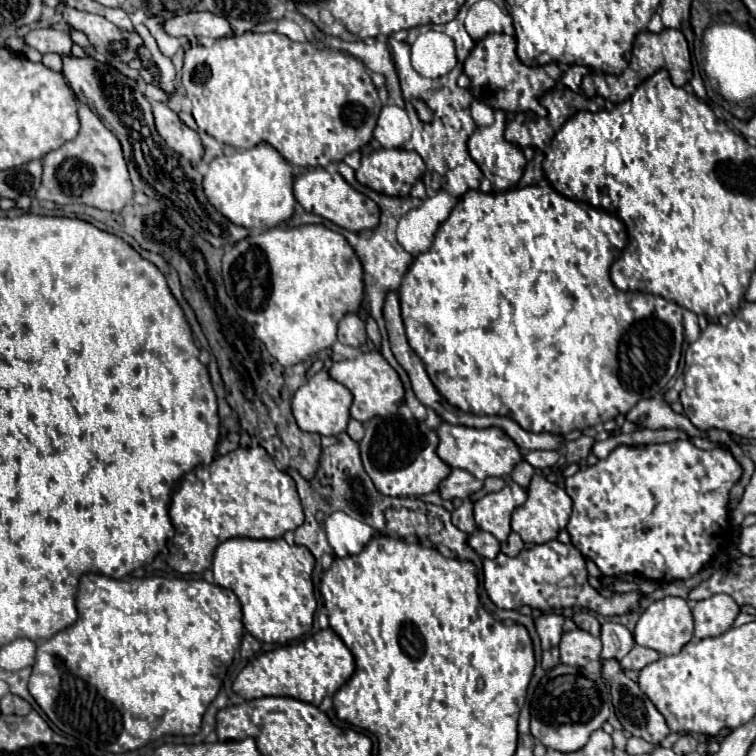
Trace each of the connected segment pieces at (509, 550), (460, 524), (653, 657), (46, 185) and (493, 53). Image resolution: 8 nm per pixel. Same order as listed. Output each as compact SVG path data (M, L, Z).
M512 532L512 534L508 536L508 540L502 544L502 552L504 552L506 556L516 556L522 548L524 548L524 542L522 542L522 538L520 538L516 532Z
M464 500L454 512L452 512L452 522L456 528L460 528L462 532L472 534L476 530L476 522L474 522L474 514L472 514L472 500Z
M636 644L636 646L630 650L630 654L622 658L620 666L622 666L624 670L642 670L642 668L648 666L650 662L656 662L658 658L660 658L660 654L658 654L656 650L650 650L650 648L644 648L644 646L638 646L638 644Z
M88 106L78 108L80 132L74 140L62 144L44 156L42 184L36 190L36 200L50 200L56 204L86 204L100 210L122 210L134 196L132 182L128 178L128 168L120 150L116 136L88 110Z
M488 34L476 42L470 56L464 62L464 74L470 78L470 92L478 102L502 112L526 112L540 104L540 98L554 86L554 80L542 66L524 66L516 56L516 40L508 34Z

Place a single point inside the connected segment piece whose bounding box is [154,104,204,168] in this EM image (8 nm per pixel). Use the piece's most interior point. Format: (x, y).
(178, 136)

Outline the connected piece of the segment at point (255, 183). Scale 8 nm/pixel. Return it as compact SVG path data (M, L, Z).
M266 142L232 156L214 158L204 176L204 192L212 206L232 224L256 230L274 228L292 218L296 206L292 184L292 164L286 162L282 154Z

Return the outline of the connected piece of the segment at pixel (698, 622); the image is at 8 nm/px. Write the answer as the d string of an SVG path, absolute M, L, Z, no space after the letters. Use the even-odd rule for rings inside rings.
M714 594L706 600L696 602L696 606L692 608L694 636L708 638L724 634L728 628L732 628L738 612L738 604L728 594Z

